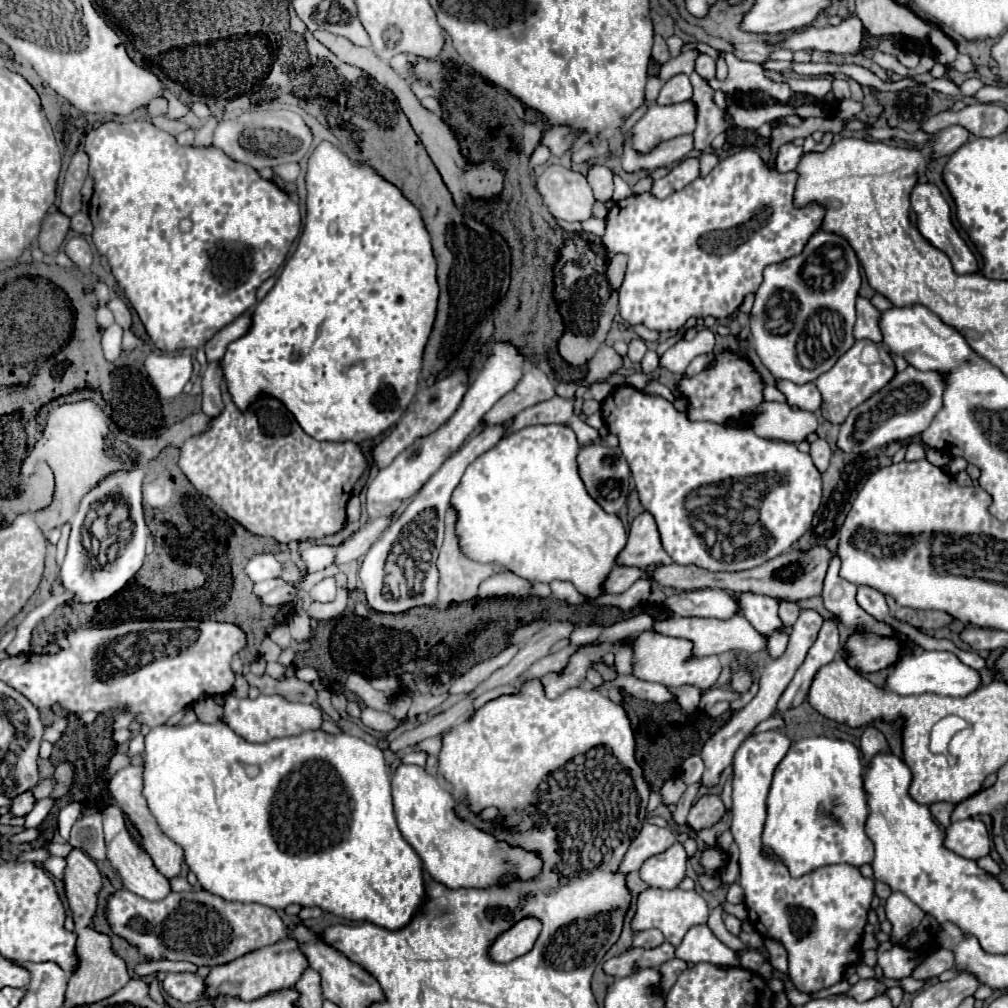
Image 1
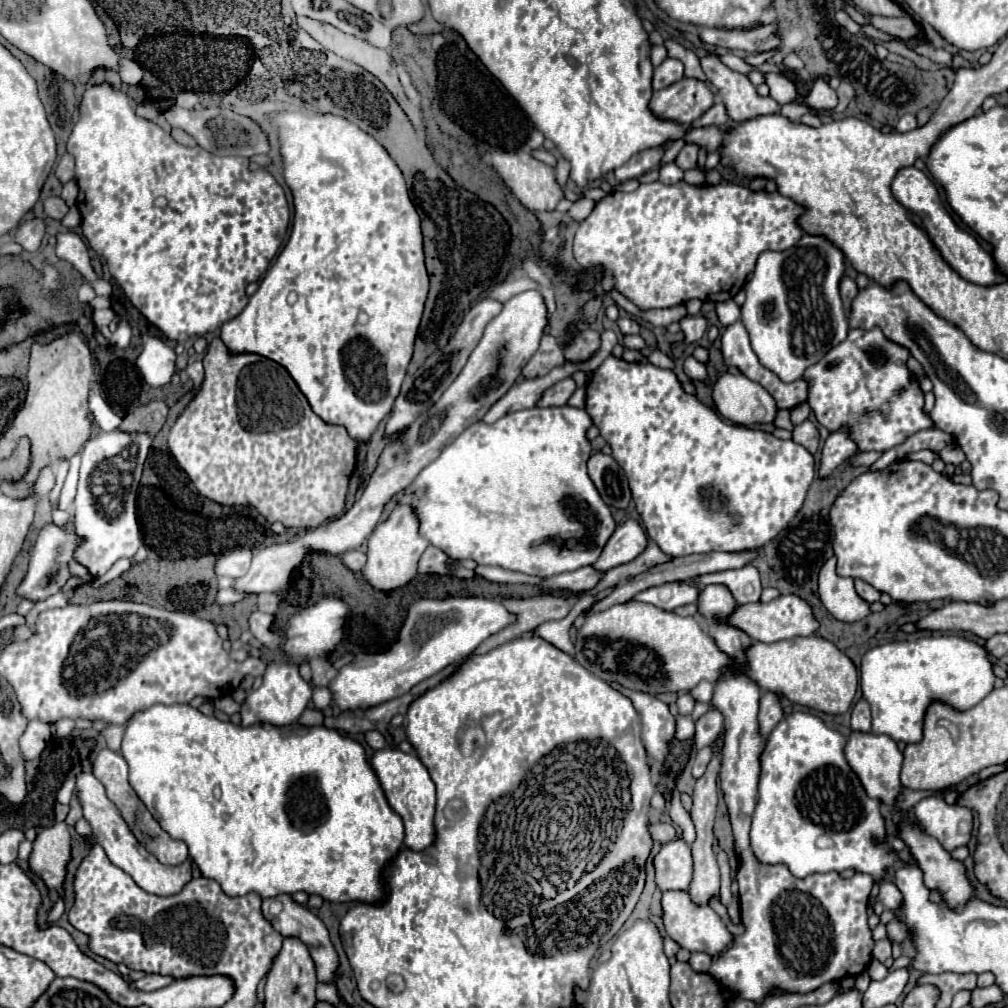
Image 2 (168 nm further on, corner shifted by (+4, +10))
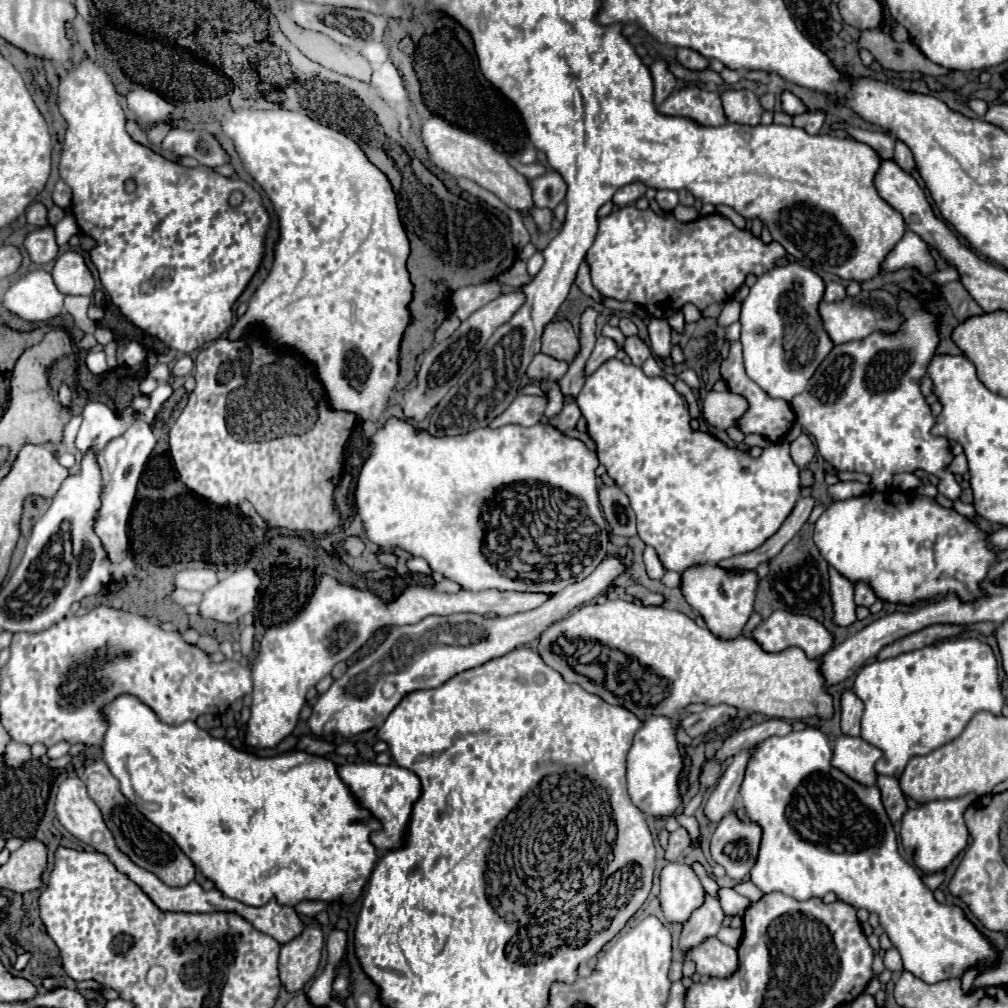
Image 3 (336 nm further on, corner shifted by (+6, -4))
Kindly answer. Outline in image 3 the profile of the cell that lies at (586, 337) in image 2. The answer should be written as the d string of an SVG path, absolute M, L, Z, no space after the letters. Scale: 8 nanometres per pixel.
M557 320L545 326L541 336L541 352L557 360L571 362L579 350L579 338L567 320Z

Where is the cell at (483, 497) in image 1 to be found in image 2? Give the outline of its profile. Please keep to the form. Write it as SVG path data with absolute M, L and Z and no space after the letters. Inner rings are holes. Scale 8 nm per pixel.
M573 406L519 410L503 416L495 424L475 422L405 490L403 500L411 502L421 520L421 536L451 558L473 558L479 564L501 566L541 578L593 564L617 524L609 506L601 500L597 488L587 476L591 444L585 432L591 424L589 414ZM567 498L575 500L569 504L571 508L577 508L579 520L567 506Z

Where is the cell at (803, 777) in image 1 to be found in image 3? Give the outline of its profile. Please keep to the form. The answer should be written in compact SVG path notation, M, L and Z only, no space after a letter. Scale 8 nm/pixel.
M807 728L759 742L747 762L739 796L749 818L759 822L763 828L759 858L751 870L751 882L763 894L783 892L795 900L809 900L823 898L827 892L833 892L837 900L851 904L855 910L865 908L875 912L881 928L899 950L903 968L929 984L945 978L961 978L965 968L975 964L991 964L997 960L997 950L965 918L963 910L957 906L939 904L933 898L933 892L923 884L917 870L901 858L893 824L881 804L879 788L863 786L833 768L831 748L821 730Z

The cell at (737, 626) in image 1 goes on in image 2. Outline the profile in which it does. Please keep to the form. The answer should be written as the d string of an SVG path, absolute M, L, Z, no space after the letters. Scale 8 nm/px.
M787 594L787 596L779 596L775 600L771 600L769 604L757 602L757 604L745 604L745 606L737 606L737 610L733 610L733 614L729 614L729 622L733 622L733 626L737 626L737 630L745 630L745 634L749 634L749 638L753 642L779 642L779 640L789 640L789 638L797 638L797 636L811 636L817 630L817 620L811 614L811 608L807 606L805 600Z

